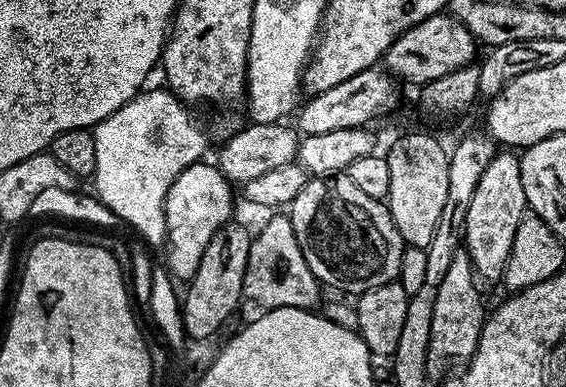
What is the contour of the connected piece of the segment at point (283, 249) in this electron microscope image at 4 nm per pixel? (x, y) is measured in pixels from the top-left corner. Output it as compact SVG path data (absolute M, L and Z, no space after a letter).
M274 213L250 240L248 265L244 273L242 294L258 309L272 307L295 307L309 311L317 308L318 298L324 294L324 288L317 277L308 269L304 253L290 229L290 217L286 213Z

